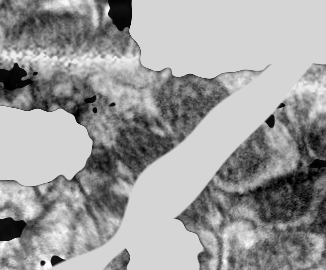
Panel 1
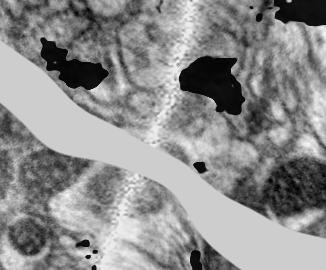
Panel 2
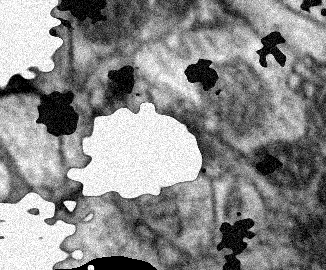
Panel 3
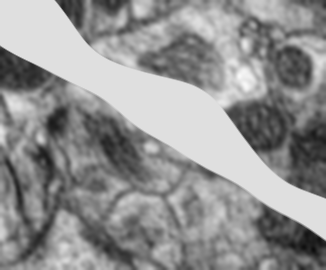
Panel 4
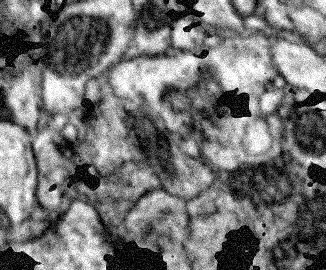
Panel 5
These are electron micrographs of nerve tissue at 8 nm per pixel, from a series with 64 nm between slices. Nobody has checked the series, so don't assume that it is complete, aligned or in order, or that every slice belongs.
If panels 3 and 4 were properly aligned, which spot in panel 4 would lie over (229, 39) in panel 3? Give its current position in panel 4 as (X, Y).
(168, 25)

